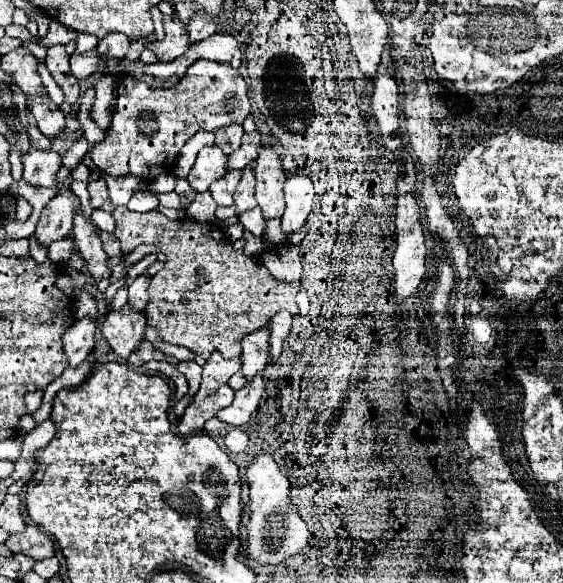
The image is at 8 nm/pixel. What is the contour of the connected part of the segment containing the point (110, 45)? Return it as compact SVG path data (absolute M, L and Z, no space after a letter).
M117 32L107 34L105 38L99 40L97 50L105 58L117 58L117 60L121 60L127 54L127 50L129 50L129 38L125 38L125 34L117 34Z

